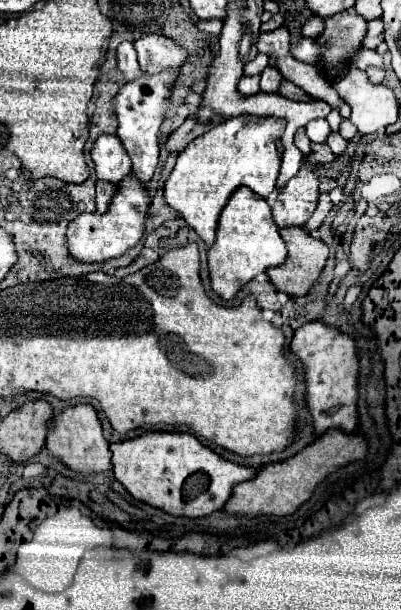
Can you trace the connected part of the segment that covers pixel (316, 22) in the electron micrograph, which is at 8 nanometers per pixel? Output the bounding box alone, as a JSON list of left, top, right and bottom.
[302,16,322,38]

